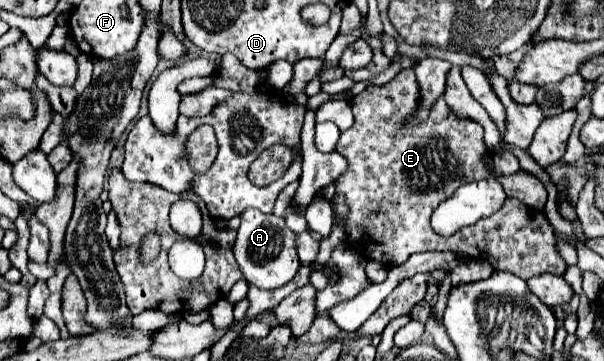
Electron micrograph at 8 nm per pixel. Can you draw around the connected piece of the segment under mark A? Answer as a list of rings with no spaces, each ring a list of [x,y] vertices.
[[[247,209],[241,215],[241,225],[237,231],[237,241],[233,247],[235,259],[239,263],[239,269],[243,273],[243,277],[249,281],[249,285],[255,285],[259,289],[277,289],[283,287],[285,283],[289,283],[299,265],[299,257],[297,257],[297,247],[295,247],[295,239],[297,233],[291,231],[285,223],[283,217],[277,215],[263,215],[261,211],[255,209]]]

